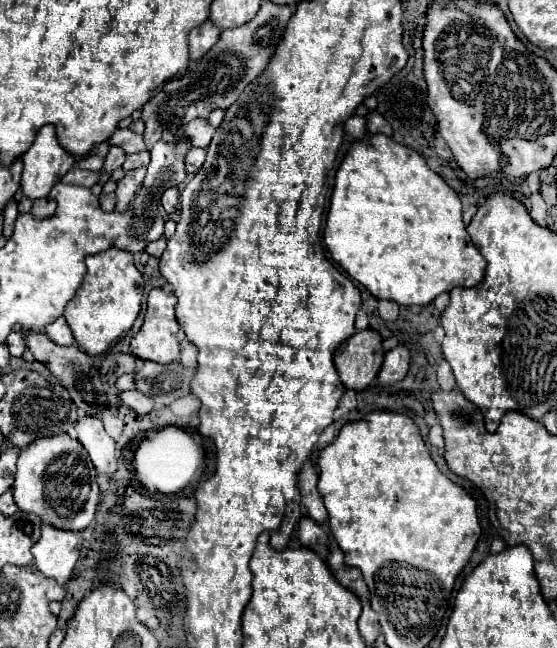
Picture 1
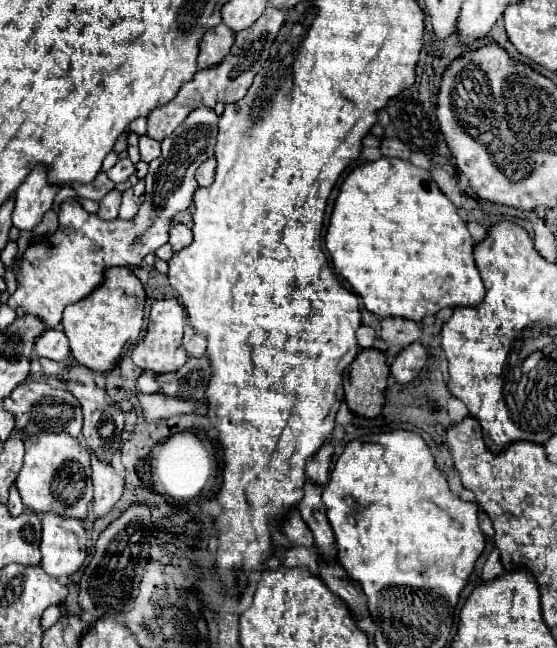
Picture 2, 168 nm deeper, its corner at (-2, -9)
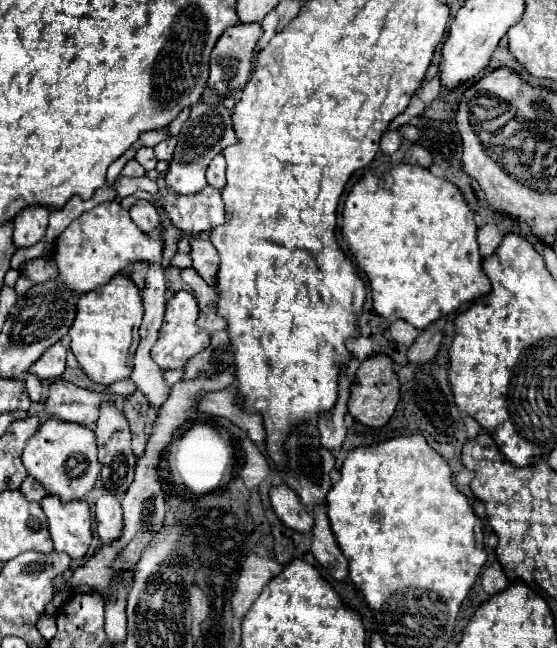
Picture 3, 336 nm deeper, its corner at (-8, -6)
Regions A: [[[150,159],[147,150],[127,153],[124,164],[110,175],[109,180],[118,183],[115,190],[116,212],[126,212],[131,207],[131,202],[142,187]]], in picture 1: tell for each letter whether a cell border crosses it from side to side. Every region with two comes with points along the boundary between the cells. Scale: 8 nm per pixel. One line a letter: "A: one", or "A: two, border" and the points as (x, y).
A: two, border (146, 167), (139, 166), (130, 169), (118, 182)

